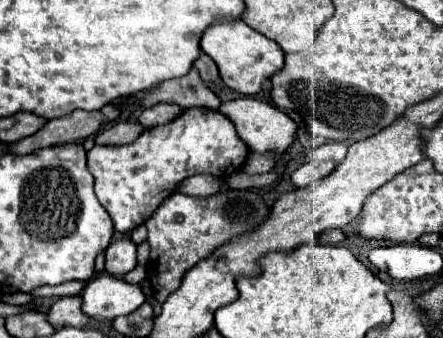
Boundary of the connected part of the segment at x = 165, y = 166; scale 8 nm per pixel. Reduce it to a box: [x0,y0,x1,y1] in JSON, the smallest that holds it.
[88,107,248,233]

